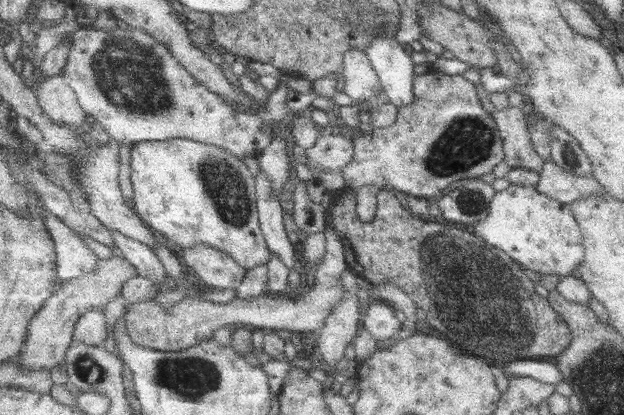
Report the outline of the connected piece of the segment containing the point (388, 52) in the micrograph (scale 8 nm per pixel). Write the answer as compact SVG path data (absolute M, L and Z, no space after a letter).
M375 37L366 50L380 75L386 94L398 108L411 105L415 96L416 64L397 39Z

